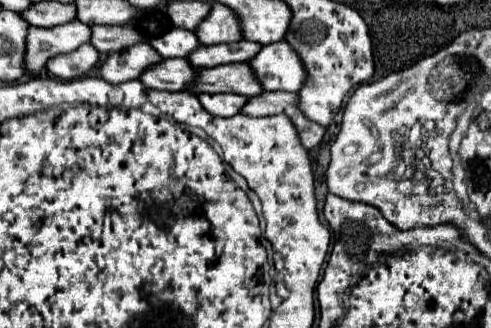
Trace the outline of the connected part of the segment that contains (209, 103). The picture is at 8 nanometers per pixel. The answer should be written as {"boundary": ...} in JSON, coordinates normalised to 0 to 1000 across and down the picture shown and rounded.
{"boundary":[[[403,287],[403,305],[432,354],[477,354],[501,311],[501,299],[485,287]]]}

